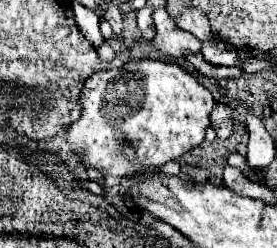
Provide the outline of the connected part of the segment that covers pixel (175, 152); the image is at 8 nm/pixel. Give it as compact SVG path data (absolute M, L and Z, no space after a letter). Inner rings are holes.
M152 59L130 61L122 69L94 73L80 93L82 115L66 129L66 139L74 145L82 165L100 171L104 177L128 177L136 171L158 169L172 159L180 159L186 151L204 141L204 131L210 125L210 111L214 107L212 93L202 87L196 77L188 75L174 63L162 63ZM132 149L134 157L126 157L124 151Z

